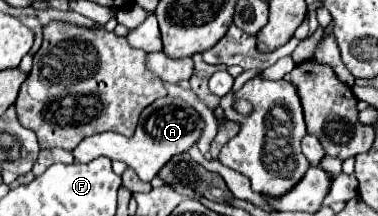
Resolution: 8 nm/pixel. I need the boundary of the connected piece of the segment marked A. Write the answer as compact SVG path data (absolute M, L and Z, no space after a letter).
M161 97L143 109L133 137L123 137L117 133L99 133L99 135L83 139L73 151L73 155L75 155L75 161L79 163L89 163L97 157L107 157L111 161L123 161L137 171L139 179L151 181L173 155L189 151L199 141L203 129L205 129L205 121L183 99Z

